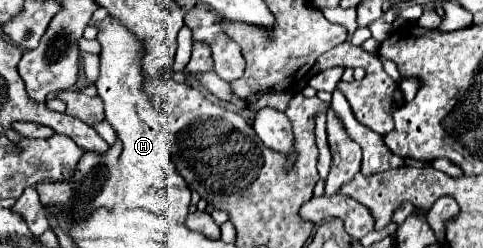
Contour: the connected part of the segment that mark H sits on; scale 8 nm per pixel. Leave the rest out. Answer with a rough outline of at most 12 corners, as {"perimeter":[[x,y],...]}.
{"perimeter":[[111,16],[95,86],[123,142],[125,204],[183,224],[191,190],[141,92],[143,48]]}

